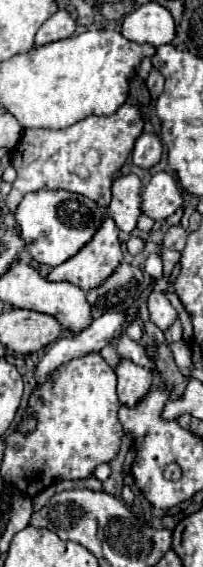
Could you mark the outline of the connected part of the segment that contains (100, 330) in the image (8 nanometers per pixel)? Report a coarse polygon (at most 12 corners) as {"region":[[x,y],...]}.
{"region":[[105,313],[81,333],[45,349],[35,369],[41,387],[61,365],[99,353],[121,335],[125,313]]}

